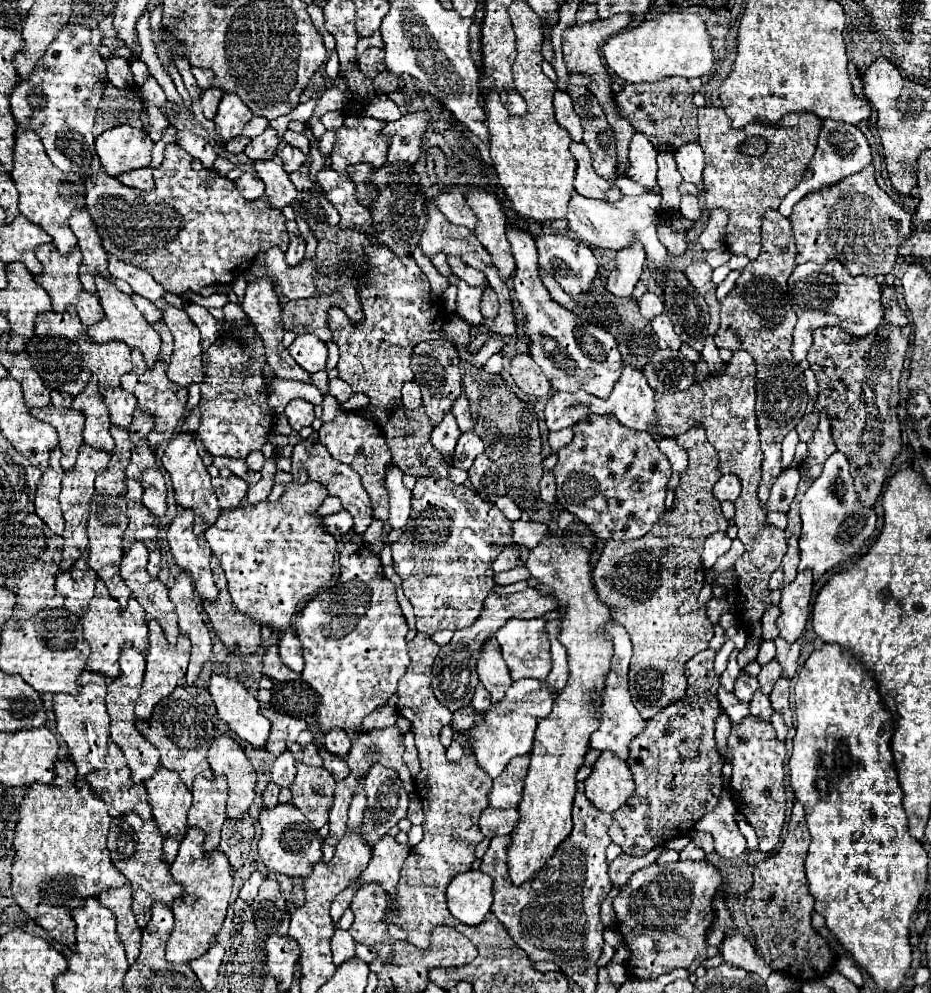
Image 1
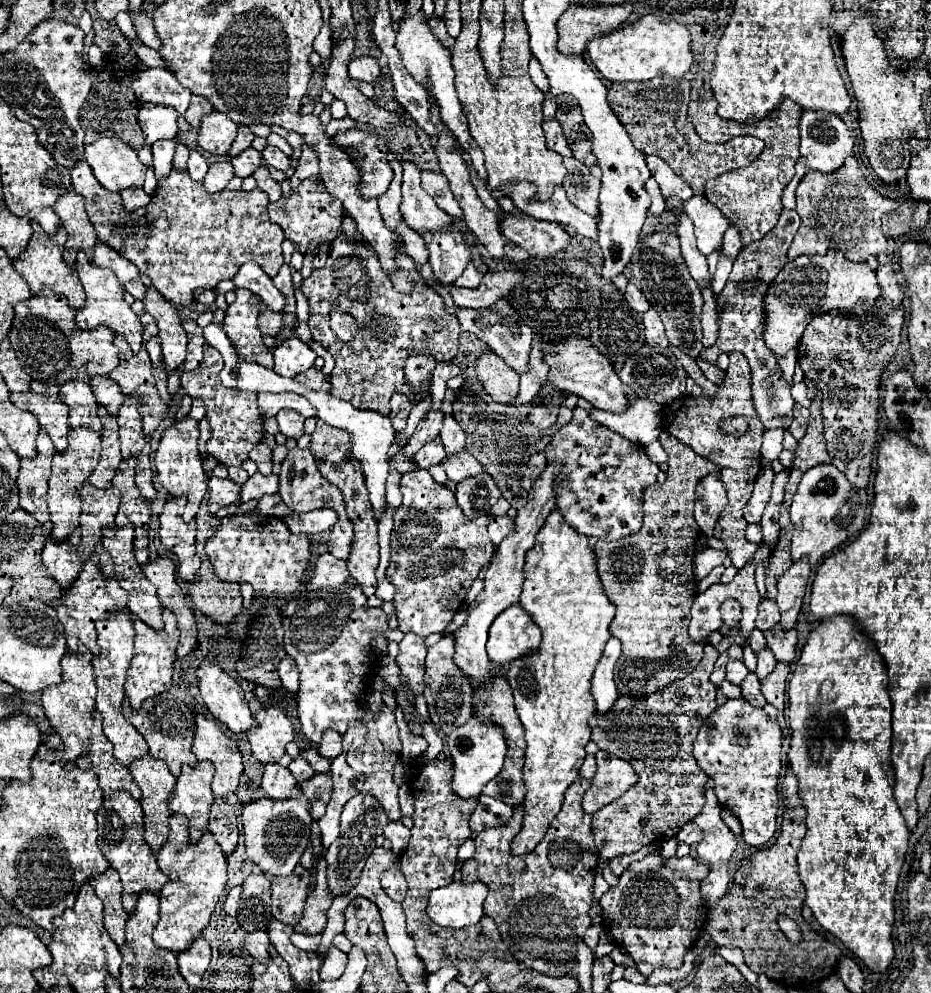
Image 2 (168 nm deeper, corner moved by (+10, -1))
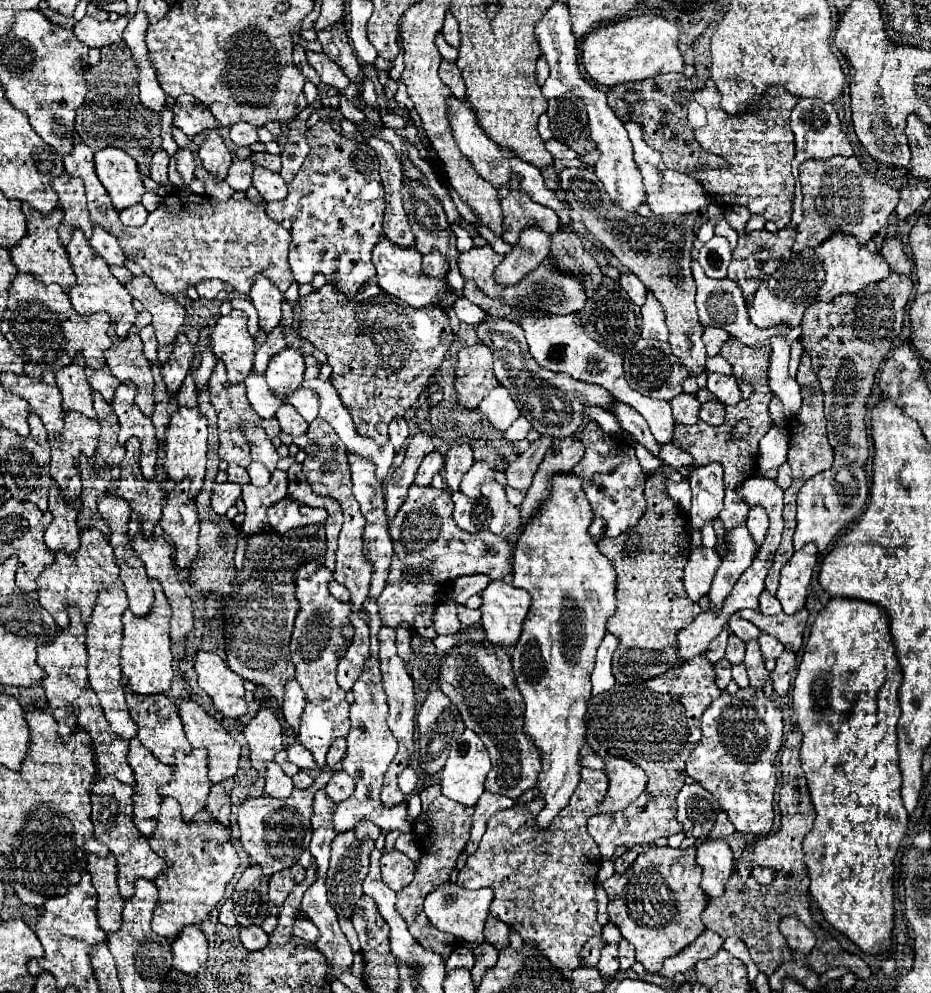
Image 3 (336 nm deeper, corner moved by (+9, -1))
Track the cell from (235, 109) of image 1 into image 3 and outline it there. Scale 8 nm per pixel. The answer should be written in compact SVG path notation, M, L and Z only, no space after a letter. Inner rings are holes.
M207 129L207 139L199 147L199 159L203 167L213 173L217 179L227 177L227 169L233 161L233 151L225 145L219 129Z

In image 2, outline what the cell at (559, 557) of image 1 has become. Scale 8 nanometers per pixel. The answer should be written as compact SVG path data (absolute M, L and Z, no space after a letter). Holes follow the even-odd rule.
M558 507L548 515L544 527L536 535L534 547L526 555L524 577L526 579L520 595L520 607L542 629L542 643L536 651L514 659L506 673L514 693L516 713L526 729L524 785L528 793L524 799L524 825L512 841L514 855L534 851L534 847L544 839L552 819L558 815L564 801L564 791L578 779L578 771L586 757L584 747L590 741L588 719L596 713L596 705L590 693L590 679L596 663L602 657L604 645L610 639L608 627L614 619L614 605L608 601L602 589L602 581L596 571L596 555L592 547L588 547L588 537L580 535L574 527L570 527L560 515Z

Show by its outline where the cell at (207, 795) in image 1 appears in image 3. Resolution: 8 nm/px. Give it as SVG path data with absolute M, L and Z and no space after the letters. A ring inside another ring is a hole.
M193 749L189 755L185 755L183 751L177 751L175 755L175 767L173 767L173 779L169 783L165 783L165 787L161 787L161 795L163 797L173 797L181 803L181 815L185 823L191 823L193 815L205 809L205 801L211 789L211 781L209 781L209 763L207 763L207 751L205 749Z

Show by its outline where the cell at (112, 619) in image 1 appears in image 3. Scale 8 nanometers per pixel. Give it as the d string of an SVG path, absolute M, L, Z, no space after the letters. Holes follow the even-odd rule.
M95 527L85 529L81 533L81 547L75 555L57 553L51 567L47 567L41 573L41 579L37 579L37 599L43 609L47 609L55 623L63 629L69 627L69 607L75 605L81 611L83 623L91 619L91 611L95 607L95 601L99 597L101 587L113 587L119 581L119 569L115 565L113 547L103 537L103 533Z

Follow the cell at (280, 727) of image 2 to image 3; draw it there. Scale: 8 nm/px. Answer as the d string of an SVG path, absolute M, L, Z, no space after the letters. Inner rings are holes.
M261 709L255 719L251 719L243 731L249 749L251 765L257 771L265 769L265 763L271 761L283 749L283 733L277 715L271 709Z

